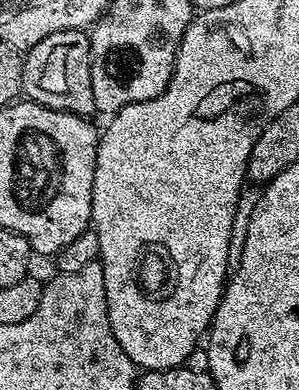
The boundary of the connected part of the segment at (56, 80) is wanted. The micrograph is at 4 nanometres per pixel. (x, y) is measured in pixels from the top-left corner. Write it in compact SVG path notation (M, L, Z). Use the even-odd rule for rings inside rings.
M83 29L54 31L27 50L22 71L22 93L27 100L58 111L88 117L96 113L92 90L92 38Z

